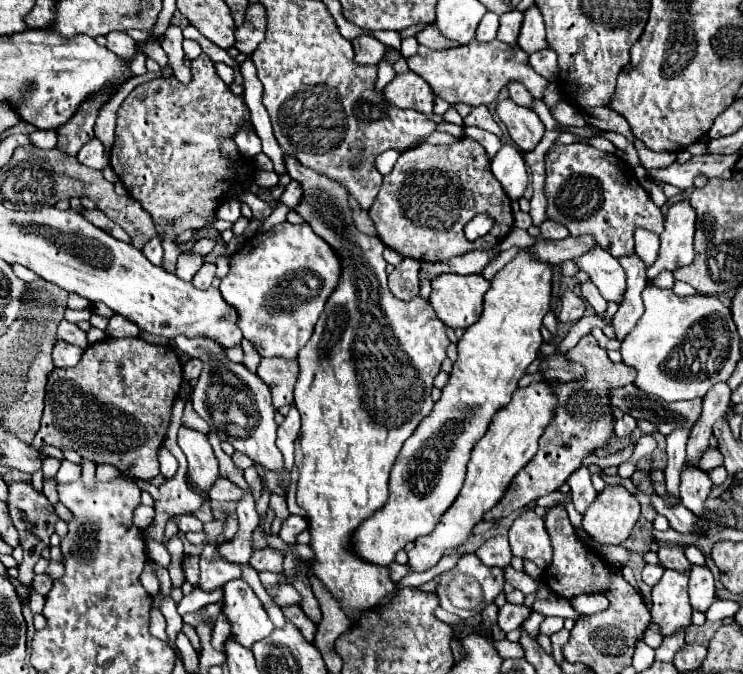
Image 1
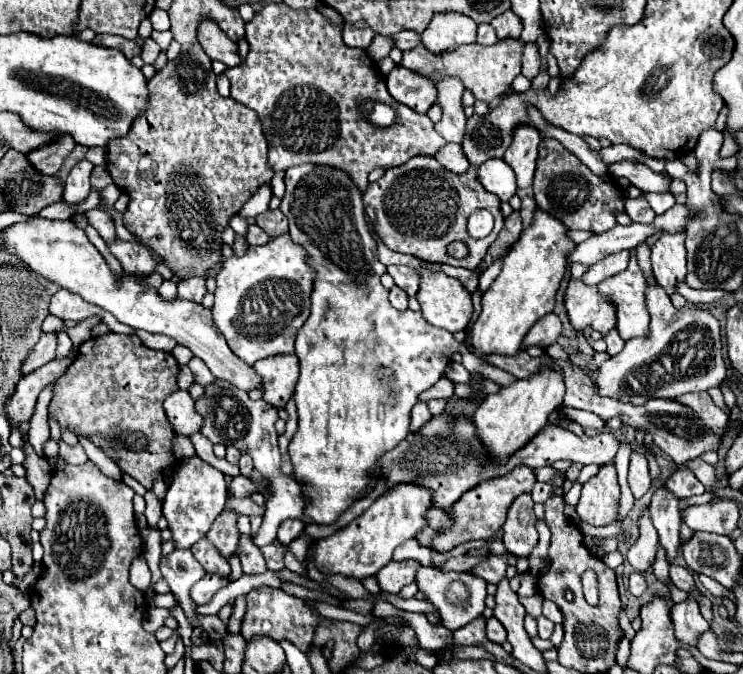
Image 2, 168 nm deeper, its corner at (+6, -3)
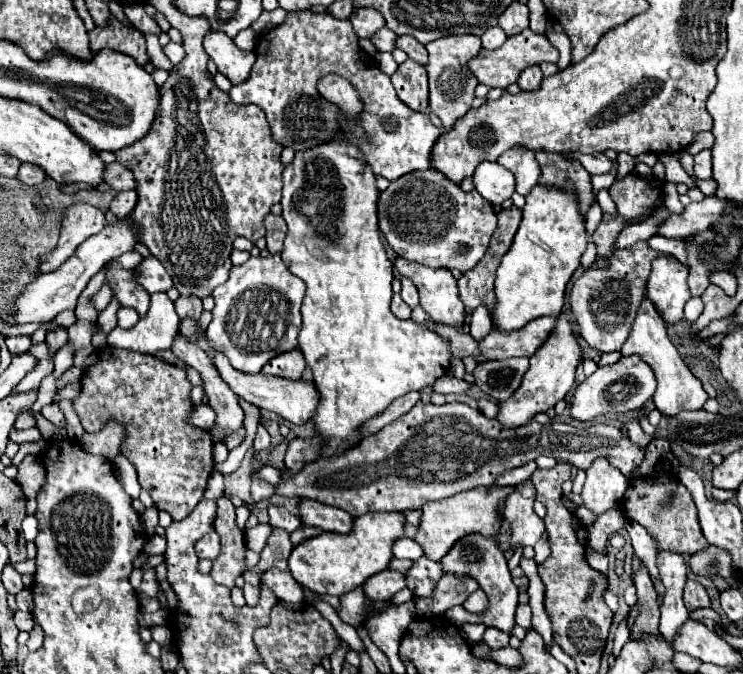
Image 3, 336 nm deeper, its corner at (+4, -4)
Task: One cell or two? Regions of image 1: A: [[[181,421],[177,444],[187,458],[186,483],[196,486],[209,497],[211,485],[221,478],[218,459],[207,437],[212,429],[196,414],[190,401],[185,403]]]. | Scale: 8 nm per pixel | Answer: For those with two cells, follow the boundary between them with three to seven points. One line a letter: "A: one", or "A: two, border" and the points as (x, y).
A: two, border (182, 426), (191, 427), (206, 436)

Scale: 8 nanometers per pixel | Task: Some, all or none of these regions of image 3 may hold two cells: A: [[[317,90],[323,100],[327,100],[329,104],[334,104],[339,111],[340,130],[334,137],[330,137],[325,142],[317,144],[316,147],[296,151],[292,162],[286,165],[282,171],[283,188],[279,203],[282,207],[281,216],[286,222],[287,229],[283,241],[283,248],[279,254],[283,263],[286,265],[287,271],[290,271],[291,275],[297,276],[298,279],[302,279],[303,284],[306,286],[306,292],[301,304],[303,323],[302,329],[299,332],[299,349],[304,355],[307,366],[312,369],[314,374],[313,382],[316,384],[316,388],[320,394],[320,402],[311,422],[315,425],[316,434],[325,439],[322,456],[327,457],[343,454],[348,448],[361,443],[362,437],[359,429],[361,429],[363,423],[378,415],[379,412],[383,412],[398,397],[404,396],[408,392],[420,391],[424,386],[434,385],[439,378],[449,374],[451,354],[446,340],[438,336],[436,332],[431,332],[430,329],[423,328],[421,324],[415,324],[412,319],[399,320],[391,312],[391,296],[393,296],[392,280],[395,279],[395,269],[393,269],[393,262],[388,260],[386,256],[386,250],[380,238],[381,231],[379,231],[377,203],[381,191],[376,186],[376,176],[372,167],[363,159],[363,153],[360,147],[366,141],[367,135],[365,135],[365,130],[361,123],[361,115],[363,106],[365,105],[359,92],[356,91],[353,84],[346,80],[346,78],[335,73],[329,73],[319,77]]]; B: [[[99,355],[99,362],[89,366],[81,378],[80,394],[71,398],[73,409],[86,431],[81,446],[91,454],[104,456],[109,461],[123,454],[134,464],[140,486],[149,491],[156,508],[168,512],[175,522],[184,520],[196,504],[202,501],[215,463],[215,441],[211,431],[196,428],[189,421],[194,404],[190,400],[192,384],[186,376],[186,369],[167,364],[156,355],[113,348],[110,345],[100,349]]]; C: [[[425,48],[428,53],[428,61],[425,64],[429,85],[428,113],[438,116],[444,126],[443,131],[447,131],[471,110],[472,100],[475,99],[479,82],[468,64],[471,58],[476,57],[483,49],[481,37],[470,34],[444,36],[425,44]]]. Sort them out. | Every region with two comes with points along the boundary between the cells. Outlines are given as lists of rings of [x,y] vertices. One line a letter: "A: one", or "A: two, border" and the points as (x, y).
A: one
B: two, border (86, 432), (97, 431), (111, 418), (117, 420), (123, 426), (121, 452)
C: one

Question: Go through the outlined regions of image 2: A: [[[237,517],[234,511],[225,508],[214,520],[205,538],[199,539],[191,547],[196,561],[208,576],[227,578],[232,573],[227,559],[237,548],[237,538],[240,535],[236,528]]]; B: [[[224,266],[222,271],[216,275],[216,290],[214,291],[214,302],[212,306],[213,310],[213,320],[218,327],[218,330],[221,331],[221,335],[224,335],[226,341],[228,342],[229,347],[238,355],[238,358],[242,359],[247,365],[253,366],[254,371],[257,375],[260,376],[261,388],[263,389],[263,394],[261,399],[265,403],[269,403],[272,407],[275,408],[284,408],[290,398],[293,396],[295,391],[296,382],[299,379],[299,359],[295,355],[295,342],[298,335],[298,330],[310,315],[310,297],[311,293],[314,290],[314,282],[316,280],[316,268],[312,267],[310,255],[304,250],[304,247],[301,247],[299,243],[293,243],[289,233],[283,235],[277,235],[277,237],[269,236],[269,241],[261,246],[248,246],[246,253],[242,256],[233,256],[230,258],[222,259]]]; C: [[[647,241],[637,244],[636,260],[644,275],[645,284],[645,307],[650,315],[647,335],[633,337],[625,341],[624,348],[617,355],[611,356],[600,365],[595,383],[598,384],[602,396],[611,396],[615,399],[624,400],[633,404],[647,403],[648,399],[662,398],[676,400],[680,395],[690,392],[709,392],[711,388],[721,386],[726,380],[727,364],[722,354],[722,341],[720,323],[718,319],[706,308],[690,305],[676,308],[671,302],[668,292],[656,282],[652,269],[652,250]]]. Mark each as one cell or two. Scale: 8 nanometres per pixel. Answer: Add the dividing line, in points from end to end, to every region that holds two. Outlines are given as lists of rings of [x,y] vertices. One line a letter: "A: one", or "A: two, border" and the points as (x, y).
A: two, border (205, 537), (216, 549), (226, 560)
B: two, border (294, 354), (270, 355), (252, 365)
C: one

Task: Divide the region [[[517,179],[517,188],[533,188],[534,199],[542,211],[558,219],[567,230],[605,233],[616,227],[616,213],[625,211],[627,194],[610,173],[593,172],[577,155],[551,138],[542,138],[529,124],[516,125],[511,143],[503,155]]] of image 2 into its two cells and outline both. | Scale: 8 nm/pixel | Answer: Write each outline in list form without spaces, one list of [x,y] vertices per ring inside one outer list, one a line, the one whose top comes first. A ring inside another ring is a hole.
[[[516,125],[512,131],[511,143],[503,155],[517,179],[517,188],[524,189],[533,183],[542,136],[535,126]]]
[[[551,138],[539,144],[533,183],[534,199],[542,211],[558,219],[567,230],[605,233],[616,227],[616,213],[625,211],[627,194],[610,173],[593,172],[577,155]]]

